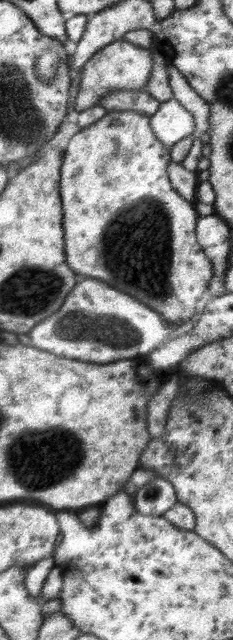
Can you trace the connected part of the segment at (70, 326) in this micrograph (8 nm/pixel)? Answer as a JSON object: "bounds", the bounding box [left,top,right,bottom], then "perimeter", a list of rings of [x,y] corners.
{"bounds":[27,278,177,364],"perimeter":[[[85,278],[85,280],[73,286],[57,312],[43,319],[27,334],[31,346],[64,358],[78,359],[94,364],[144,358],[157,347],[161,347],[167,339],[174,337],[173,335],[177,331],[175,326],[163,321],[157,311],[151,311],[149,308],[147,304],[141,303],[138,299],[132,298],[131,295],[122,291],[117,291],[117,288],[109,287],[107,283],[100,279]]]}

